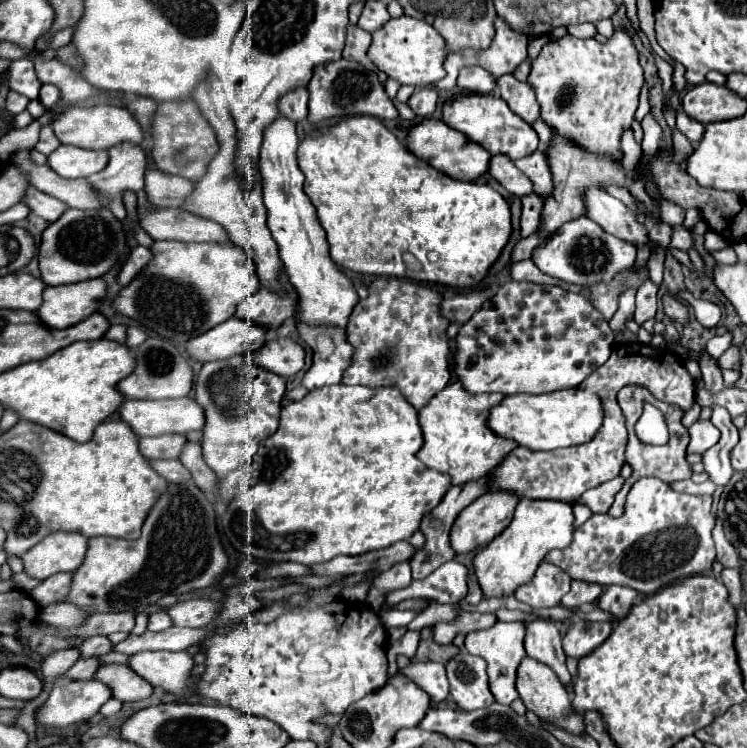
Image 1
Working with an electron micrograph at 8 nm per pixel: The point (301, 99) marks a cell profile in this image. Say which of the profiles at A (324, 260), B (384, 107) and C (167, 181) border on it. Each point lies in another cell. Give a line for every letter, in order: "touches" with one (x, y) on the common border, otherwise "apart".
A: touches (289, 117)
B: touches (308, 100)
C: apart

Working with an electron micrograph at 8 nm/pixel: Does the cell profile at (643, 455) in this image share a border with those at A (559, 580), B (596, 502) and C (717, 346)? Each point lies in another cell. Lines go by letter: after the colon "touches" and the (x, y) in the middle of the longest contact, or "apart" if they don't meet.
A: apart
B: touches (615, 495)
C: apart

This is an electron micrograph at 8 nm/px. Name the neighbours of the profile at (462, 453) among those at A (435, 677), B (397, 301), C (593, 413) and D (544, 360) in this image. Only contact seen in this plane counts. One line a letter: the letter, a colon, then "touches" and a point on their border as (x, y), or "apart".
A: apart
B: touches (431, 398)
C: touches (491, 429)
D: touches (478, 393)

